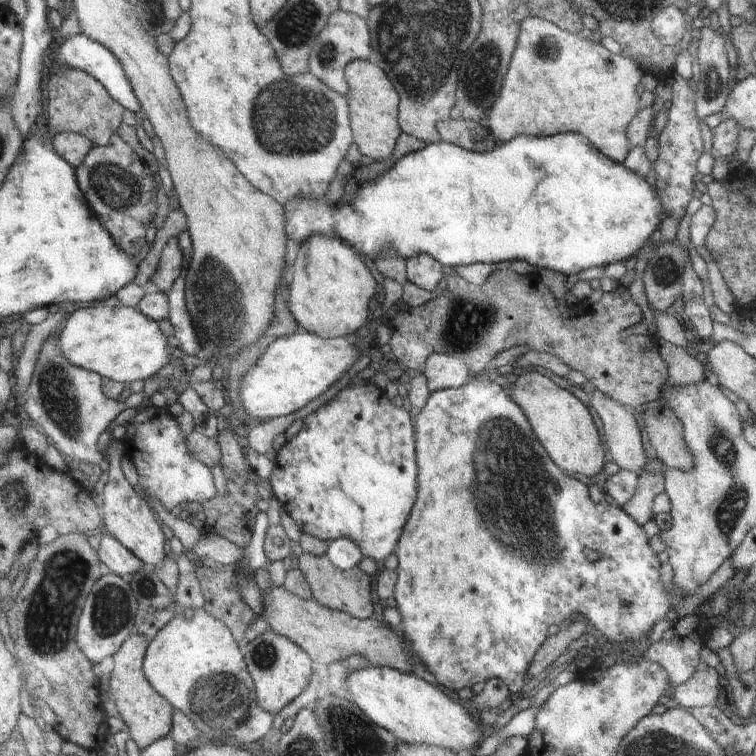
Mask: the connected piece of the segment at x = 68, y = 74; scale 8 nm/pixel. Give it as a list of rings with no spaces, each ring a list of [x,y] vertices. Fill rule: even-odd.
[[[64,68],[58,72],[58,76],[50,78],[45,100],[48,100],[47,128],[52,137],[71,131],[85,135],[94,145],[100,146],[106,146],[117,132],[125,110],[125,107],[109,94],[105,86],[98,82],[98,79],[90,76],[86,71],[74,70],[74,68]]]

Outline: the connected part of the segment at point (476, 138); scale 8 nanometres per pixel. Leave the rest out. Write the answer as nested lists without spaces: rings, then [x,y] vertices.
[[[443,120],[438,122],[437,130],[442,141],[461,146],[464,150],[490,152],[498,144],[485,123],[473,120]]]

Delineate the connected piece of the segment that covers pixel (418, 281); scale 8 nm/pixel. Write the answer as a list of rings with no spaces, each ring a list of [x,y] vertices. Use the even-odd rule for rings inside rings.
[[[416,254],[406,259],[407,279],[424,290],[432,292],[438,288],[438,282],[445,280],[442,265],[428,254]]]

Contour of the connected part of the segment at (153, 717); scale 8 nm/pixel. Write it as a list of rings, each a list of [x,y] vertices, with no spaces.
[[[142,635],[130,636],[126,646],[114,654],[114,670],[110,676],[110,692],[120,718],[128,727],[130,739],[134,740],[140,750],[153,744],[161,738],[169,737],[172,724],[172,703],[150,686],[145,673],[146,650],[149,650],[150,639]]]

